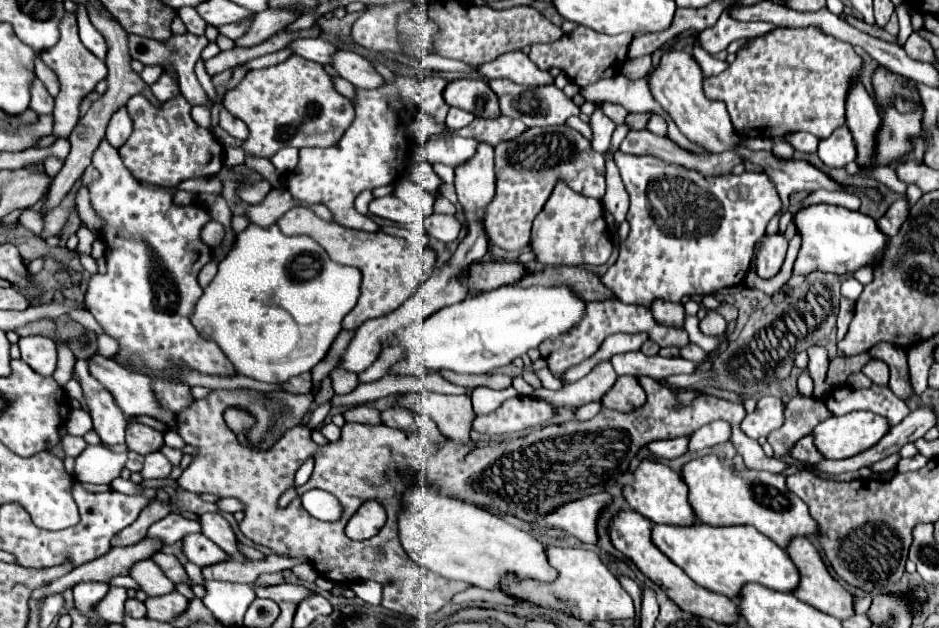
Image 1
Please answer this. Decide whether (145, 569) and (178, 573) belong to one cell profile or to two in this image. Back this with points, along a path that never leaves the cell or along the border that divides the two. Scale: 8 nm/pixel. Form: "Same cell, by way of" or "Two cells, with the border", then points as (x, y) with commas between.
Two cells, with the border (151, 559), (162, 569), (162, 572), (164, 572), (164, 574), (166, 574), (166, 576), (174, 583)

